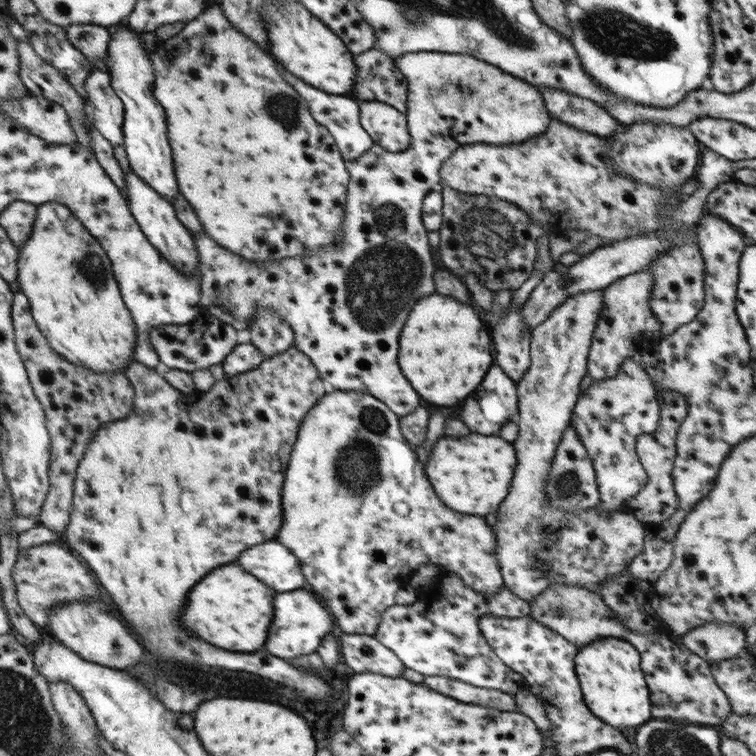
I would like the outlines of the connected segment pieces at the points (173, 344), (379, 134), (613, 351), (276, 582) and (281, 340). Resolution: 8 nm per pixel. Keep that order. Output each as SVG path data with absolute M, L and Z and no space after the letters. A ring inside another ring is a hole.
M205 312L192 323L156 327L152 331L152 338L154 347L159 353L159 360L163 361L168 368L192 373L194 370L210 368L212 365L222 363L238 345L236 331L227 322L221 322L211 313Z
M377 100L358 103L361 125L371 136L373 144L393 155L411 146L406 130L406 116L399 109Z
M648 270L635 275L624 276L605 288L604 308L599 317L598 329L592 339L588 374L594 381L614 378L628 357L638 354L638 344L655 343L661 336L661 322L655 317L649 305L649 296L653 291L653 276Z
M276 539L249 547L236 563L252 576L260 576L260 580L270 588L276 588L276 592L296 591L304 586L305 576L299 557Z
M272 309L258 310L258 319L251 322L250 341L265 358L286 352L294 342L294 329Z

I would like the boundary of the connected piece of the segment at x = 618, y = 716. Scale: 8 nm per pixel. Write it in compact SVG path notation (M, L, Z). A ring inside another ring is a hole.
M605 636L586 647L578 648L575 669L588 707L600 720L608 720L614 728L632 728L650 720L650 700L644 682L642 656L635 645L619 637Z

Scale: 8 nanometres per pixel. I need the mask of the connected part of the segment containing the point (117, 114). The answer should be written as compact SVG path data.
M95 68L86 84L95 125L114 146L124 145L127 139L127 108L123 98L114 88L113 76L108 69Z

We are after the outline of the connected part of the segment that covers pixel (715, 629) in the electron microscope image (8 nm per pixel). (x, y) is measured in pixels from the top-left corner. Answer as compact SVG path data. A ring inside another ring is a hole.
M723 622L704 623L682 636L682 642L694 654L710 663L734 659L743 652L746 630L738 625Z

